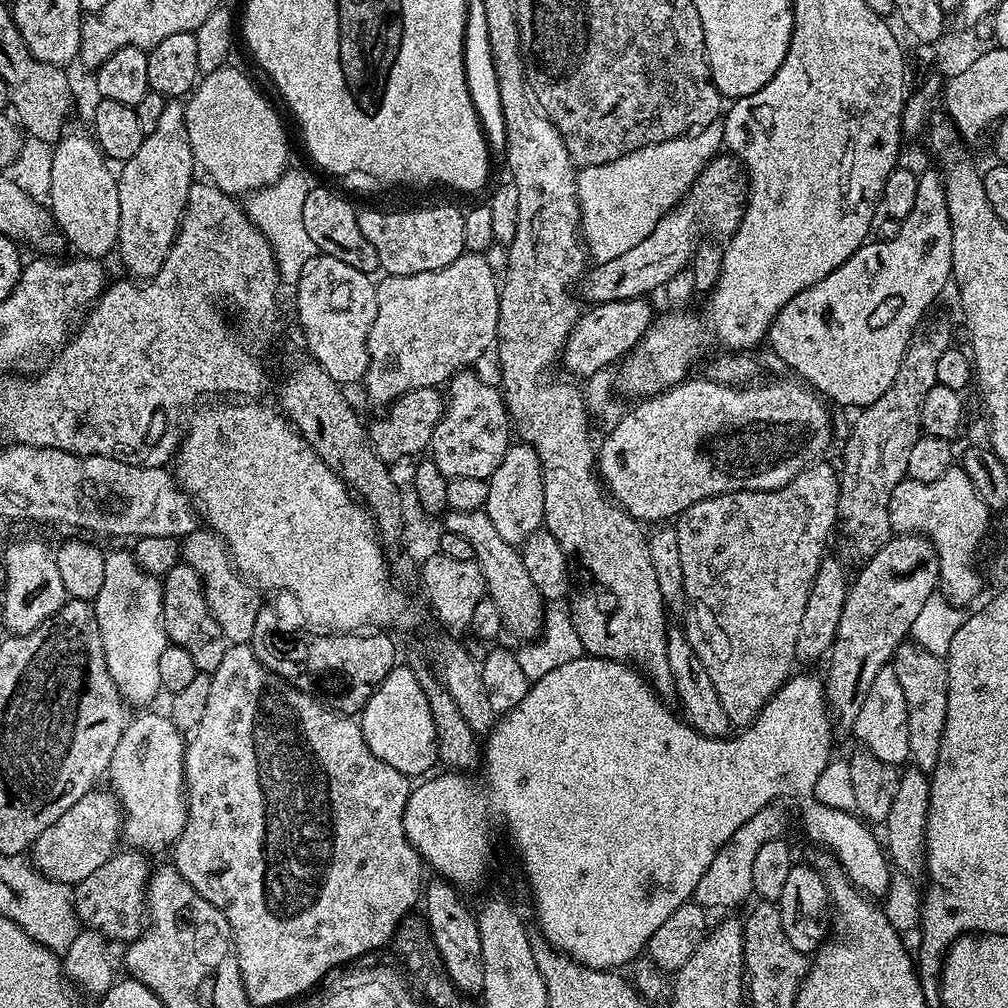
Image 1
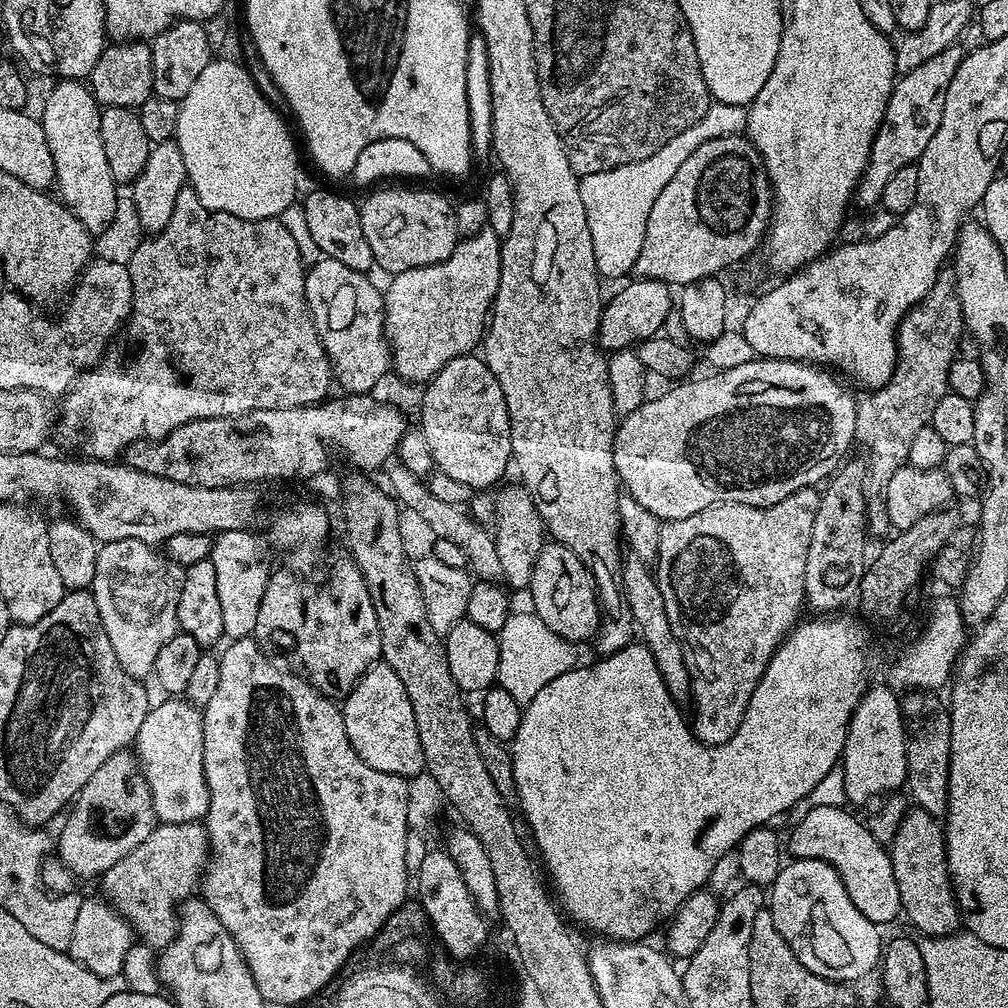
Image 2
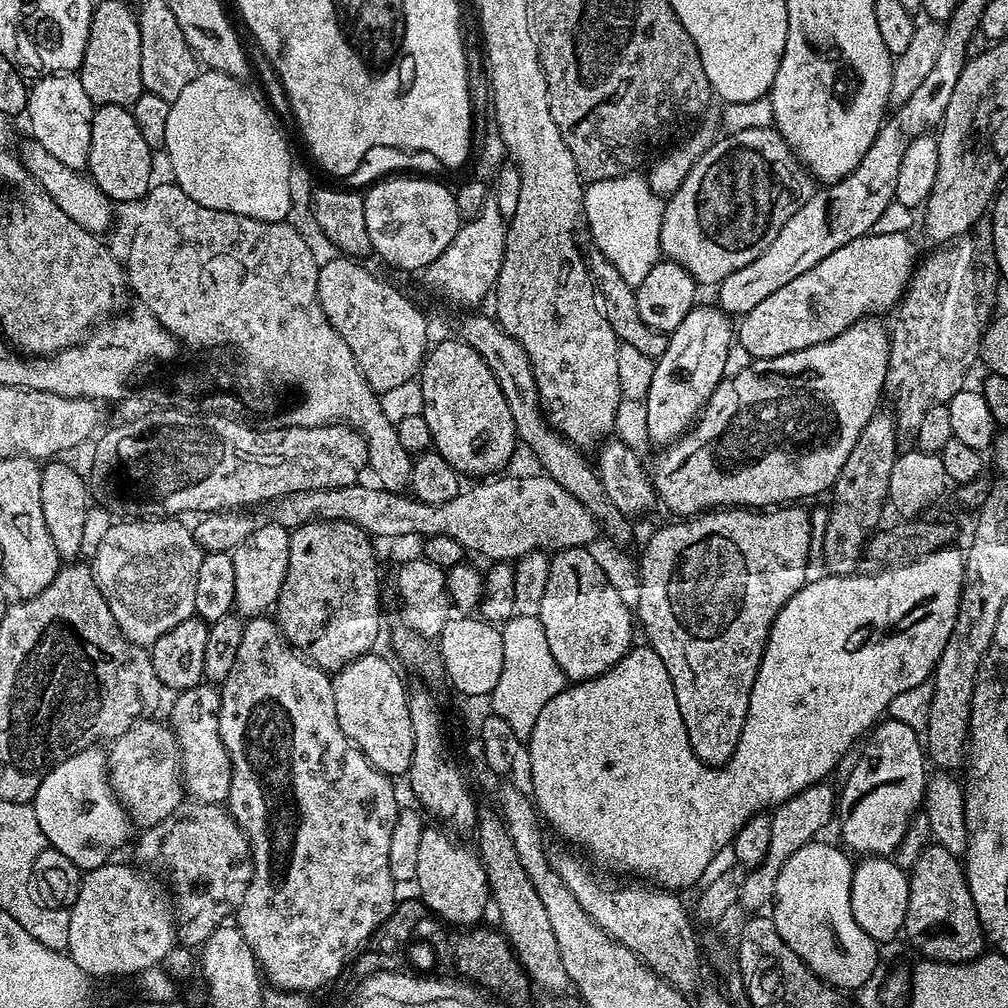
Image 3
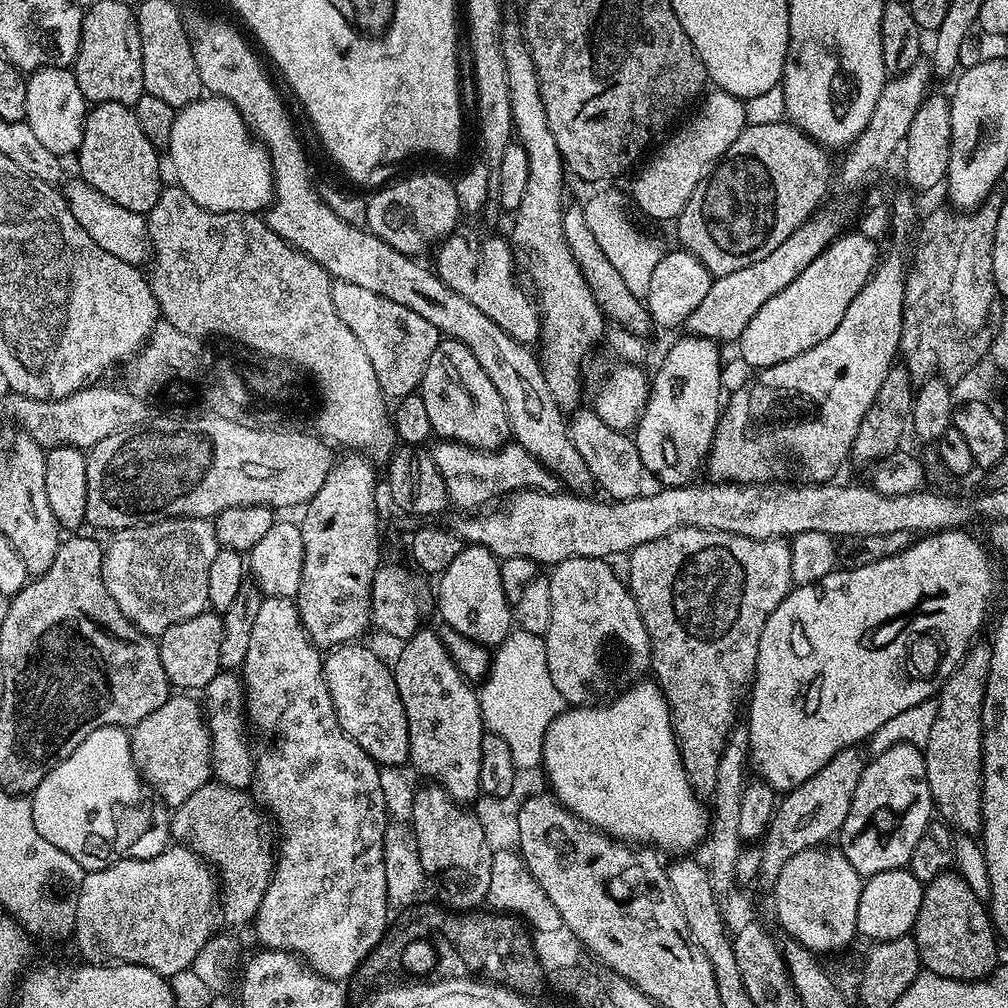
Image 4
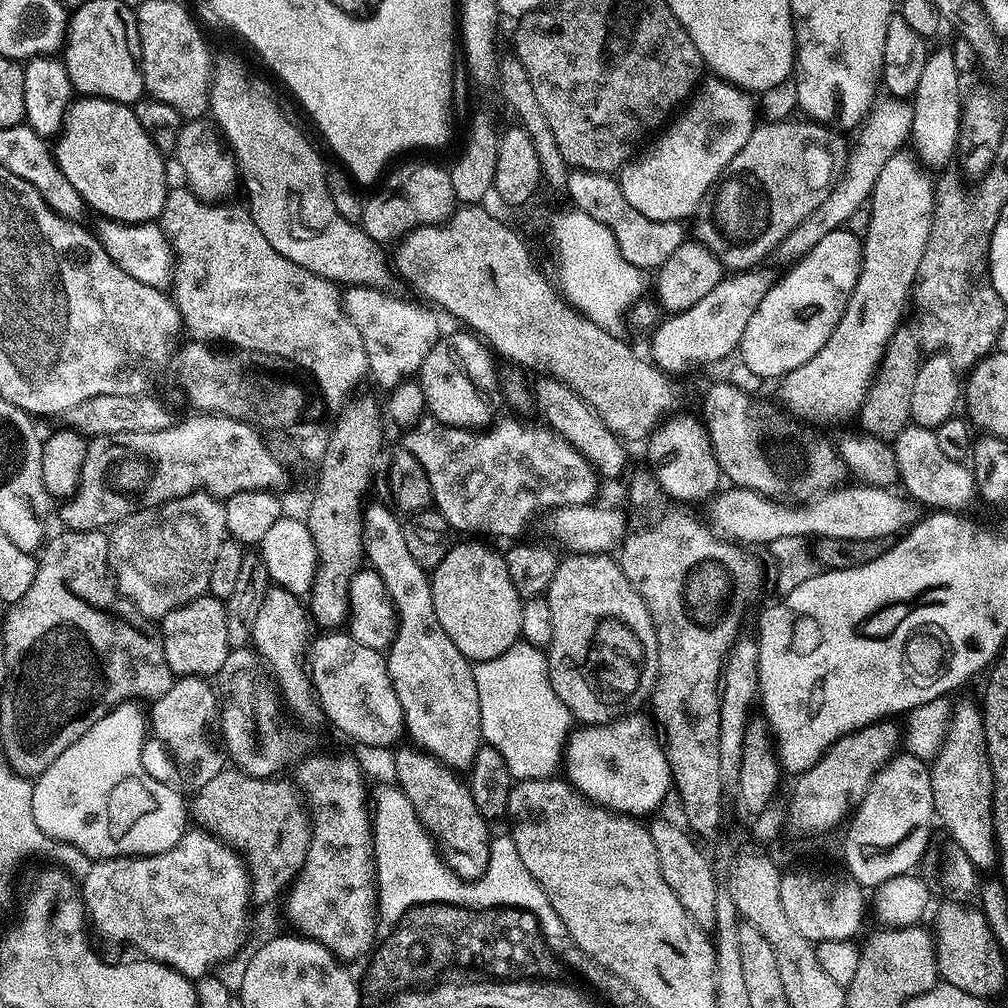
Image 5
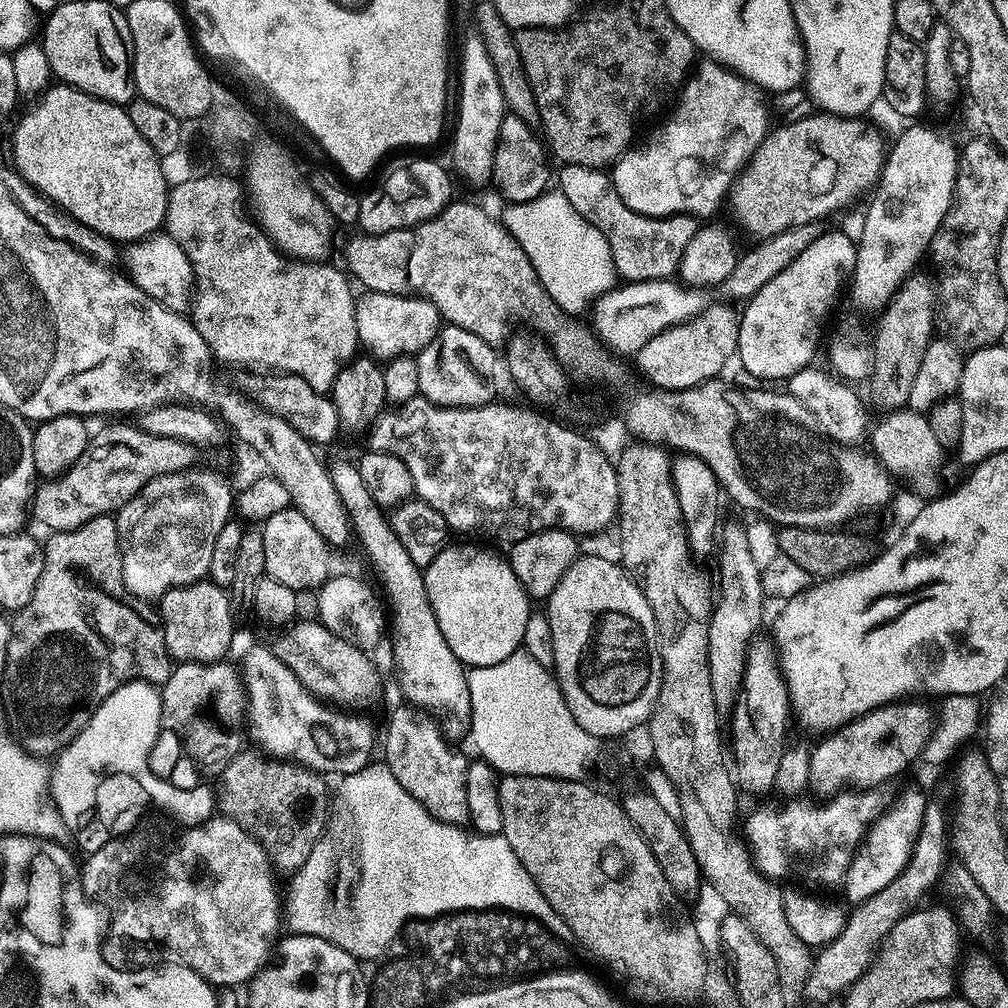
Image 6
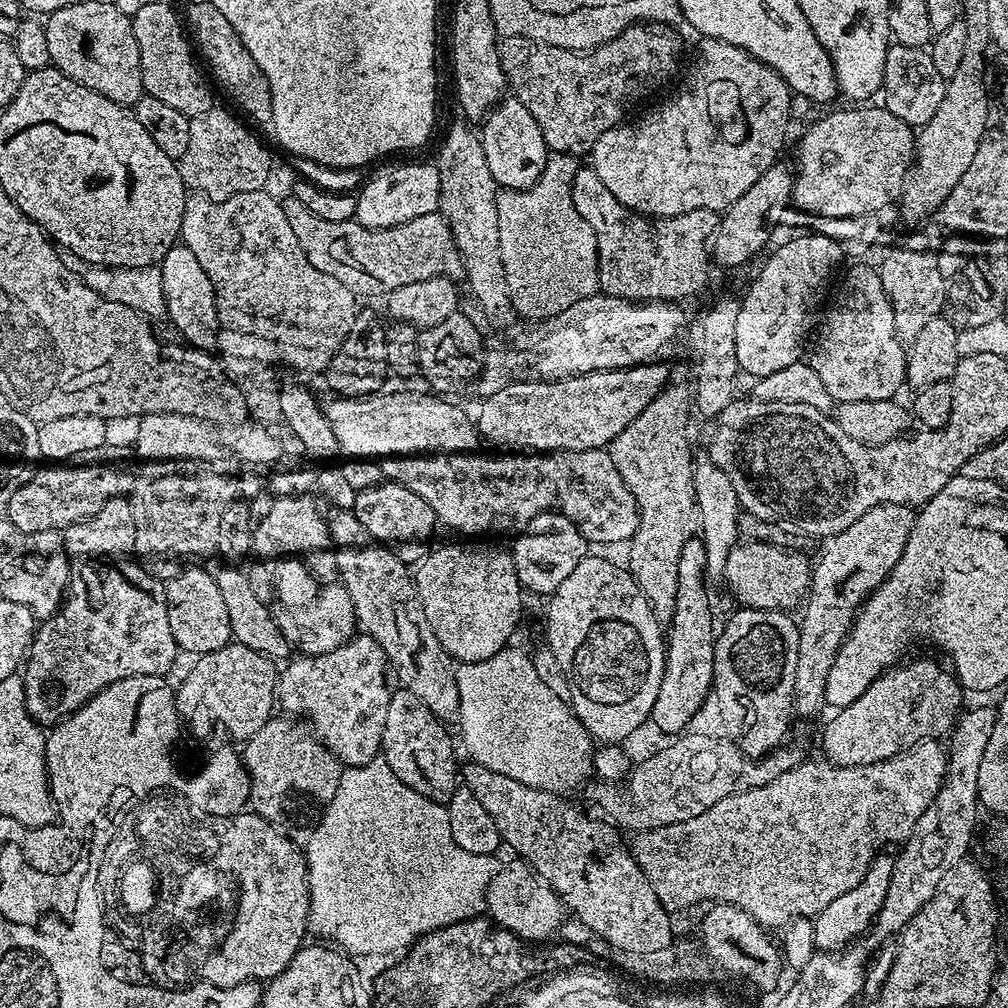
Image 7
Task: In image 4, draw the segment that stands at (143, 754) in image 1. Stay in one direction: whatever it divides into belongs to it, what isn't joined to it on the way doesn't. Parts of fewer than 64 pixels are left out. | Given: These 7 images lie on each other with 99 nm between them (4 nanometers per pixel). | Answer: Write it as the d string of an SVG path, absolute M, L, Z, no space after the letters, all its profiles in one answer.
M221 670L202 690L202 711L206 717L206 727L210 741L210 763L215 779L231 788L247 789L252 784L254 771L254 752L250 740L244 737L246 724L242 717L246 712L246 697L241 677L232 670Z

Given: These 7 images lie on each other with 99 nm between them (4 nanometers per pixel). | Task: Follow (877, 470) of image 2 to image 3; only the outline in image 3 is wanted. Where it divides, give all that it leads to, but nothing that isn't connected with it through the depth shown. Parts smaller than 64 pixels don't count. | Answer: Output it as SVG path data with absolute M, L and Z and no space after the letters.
M981 222L941 248L944 248L941 252L934 253L925 264L923 261L919 265L899 305L900 321L897 322L896 329L891 329L890 332L888 373L883 395L887 403L888 400L892 403L894 424L901 433L915 434L918 426L922 426L922 418L926 418L926 410L936 404L948 405L950 398L954 398L954 394L965 388L967 380L964 379L967 378L972 363L977 363L980 340L993 315L992 307L996 304L996 280L1000 276L1000 267L996 261L991 223Z

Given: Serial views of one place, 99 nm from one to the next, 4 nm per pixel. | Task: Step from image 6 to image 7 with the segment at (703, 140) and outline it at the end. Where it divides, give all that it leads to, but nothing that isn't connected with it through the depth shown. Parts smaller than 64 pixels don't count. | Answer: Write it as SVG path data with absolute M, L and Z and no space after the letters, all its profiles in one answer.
M707 38L699 41L701 44L696 48L696 61L684 80L684 85L669 98L665 104L649 110L645 116L637 118L633 124L621 122L615 128L606 130L598 142L594 142L590 153L590 166L602 178L606 190L618 198L632 212L639 212L641 216L659 218L661 216L677 216L686 214L690 210L714 210L716 213L723 213L725 209L736 202L738 198L750 190L754 182L766 174L768 165L776 163L781 159L780 151L784 148L784 127L790 124L790 98L793 93L790 91L787 82L781 79L780 75L772 68L758 62L753 56L746 54L744 50L736 46L730 46L721 40L709 40Z

